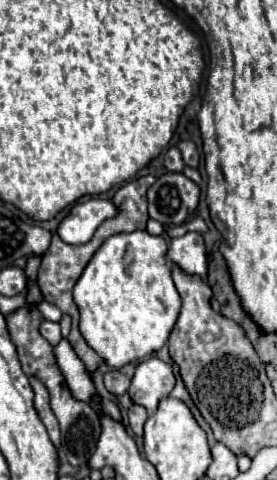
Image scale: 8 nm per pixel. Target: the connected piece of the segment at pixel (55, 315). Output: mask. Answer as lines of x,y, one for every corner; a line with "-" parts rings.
40,301
38,303
38,311
42,313
42,317
44,319
48,319
48,321
60,321
60,317
62,317
62,313
58,311
58,307
54,307
52,303
48,303
48,301

